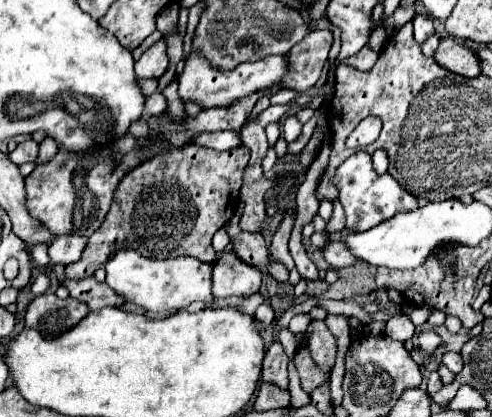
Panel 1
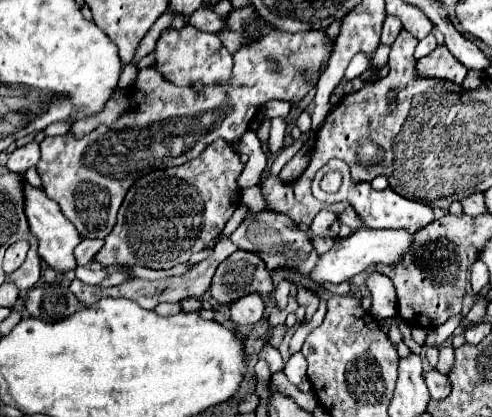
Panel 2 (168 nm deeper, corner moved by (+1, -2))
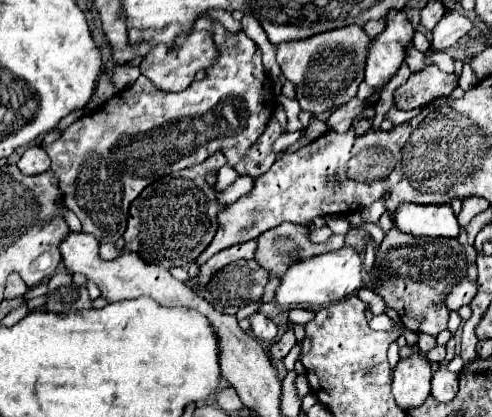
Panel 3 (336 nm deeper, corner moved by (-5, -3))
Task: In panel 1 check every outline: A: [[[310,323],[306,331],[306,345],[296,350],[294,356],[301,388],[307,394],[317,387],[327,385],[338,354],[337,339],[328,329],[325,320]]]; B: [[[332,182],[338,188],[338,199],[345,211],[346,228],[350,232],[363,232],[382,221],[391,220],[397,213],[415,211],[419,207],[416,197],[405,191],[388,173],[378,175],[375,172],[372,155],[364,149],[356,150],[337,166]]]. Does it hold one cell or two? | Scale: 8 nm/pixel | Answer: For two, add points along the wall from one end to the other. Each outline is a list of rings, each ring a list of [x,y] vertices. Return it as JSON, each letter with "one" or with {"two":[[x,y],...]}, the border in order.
{"A":{"two":[[306,344],[313,362],[322,372],[328,375]]},"B":"one"}

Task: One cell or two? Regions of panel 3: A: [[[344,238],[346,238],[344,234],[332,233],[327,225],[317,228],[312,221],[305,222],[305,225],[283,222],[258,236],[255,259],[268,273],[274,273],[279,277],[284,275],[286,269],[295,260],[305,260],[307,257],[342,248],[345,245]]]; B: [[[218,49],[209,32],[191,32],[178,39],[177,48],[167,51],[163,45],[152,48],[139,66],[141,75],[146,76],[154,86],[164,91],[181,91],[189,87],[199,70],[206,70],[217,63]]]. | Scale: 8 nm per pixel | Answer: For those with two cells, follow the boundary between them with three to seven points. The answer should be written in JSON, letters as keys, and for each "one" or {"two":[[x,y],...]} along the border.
{"A":{"two":[[305,225],[307,236],[313,242],[324,241],[333,233]]},"B":"one"}

